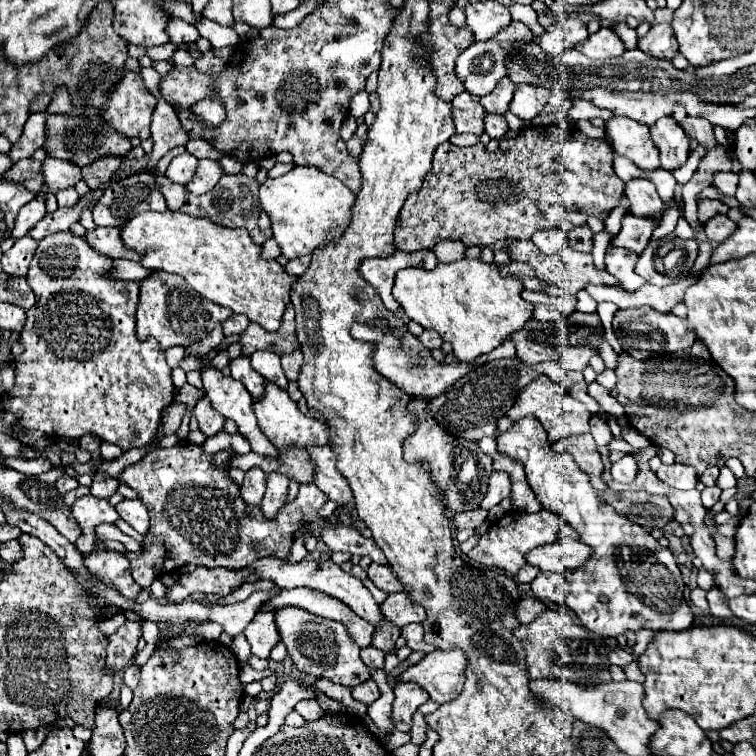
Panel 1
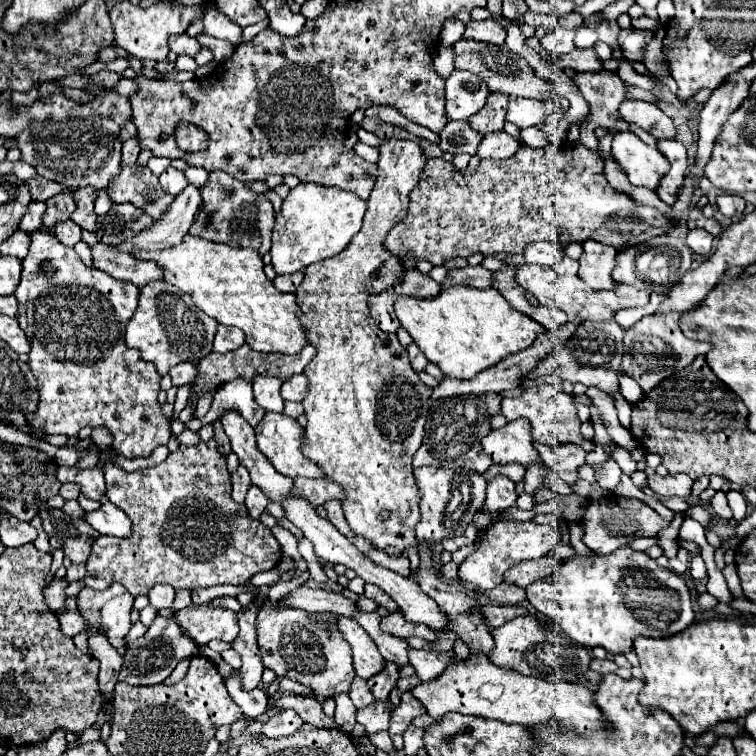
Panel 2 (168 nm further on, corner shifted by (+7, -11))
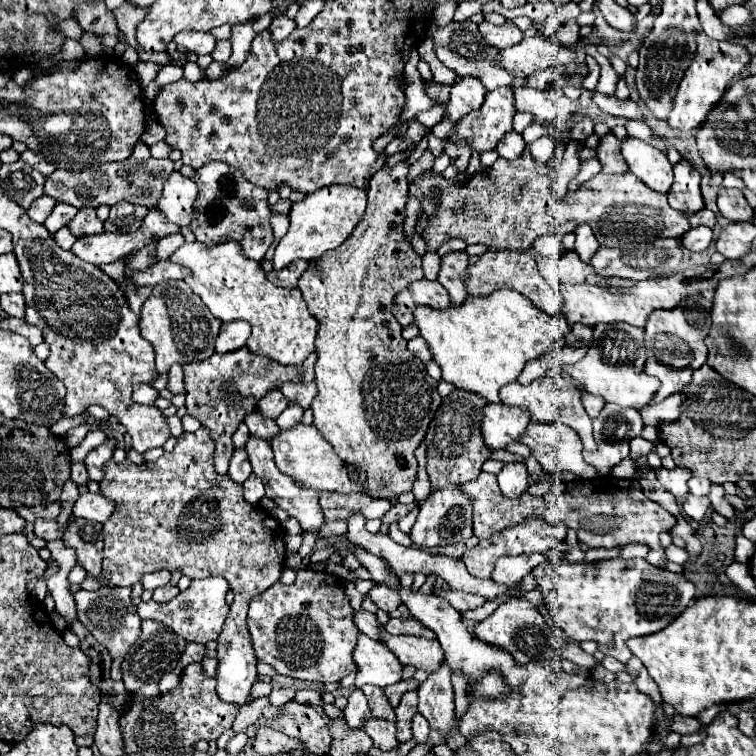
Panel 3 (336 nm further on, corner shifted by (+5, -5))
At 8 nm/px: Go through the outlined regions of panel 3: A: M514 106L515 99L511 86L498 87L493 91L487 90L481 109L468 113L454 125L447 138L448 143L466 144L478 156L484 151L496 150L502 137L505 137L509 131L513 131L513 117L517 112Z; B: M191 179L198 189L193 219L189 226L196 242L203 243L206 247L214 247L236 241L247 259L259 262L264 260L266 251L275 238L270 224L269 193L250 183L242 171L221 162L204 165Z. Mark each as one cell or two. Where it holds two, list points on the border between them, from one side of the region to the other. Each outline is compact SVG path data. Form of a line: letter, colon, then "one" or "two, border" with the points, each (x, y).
A: one
B: one

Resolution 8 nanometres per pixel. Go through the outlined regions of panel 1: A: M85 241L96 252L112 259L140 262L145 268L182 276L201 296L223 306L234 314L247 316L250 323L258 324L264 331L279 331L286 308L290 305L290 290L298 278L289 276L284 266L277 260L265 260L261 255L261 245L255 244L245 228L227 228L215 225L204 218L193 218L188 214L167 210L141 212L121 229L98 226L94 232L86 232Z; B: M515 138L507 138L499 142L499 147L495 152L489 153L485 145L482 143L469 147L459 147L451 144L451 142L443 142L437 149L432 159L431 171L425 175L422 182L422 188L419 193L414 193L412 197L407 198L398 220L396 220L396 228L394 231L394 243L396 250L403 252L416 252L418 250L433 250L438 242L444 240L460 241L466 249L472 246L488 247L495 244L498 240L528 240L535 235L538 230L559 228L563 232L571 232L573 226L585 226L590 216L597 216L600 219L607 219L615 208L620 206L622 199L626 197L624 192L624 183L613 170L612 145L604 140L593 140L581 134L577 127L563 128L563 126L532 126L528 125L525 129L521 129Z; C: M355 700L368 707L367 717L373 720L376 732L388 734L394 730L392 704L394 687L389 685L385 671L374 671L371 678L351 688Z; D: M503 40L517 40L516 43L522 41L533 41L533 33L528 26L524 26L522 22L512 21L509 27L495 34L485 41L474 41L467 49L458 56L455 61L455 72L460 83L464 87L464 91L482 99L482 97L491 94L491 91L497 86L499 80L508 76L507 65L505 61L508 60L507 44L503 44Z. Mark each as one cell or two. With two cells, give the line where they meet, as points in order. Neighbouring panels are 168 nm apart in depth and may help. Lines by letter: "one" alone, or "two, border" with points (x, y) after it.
A: two, border (120, 229), (122, 242), (141, 256), (140, 261)
B: one
C: two, border (371, 678), (378, 686), (380, 696), (369, 707)
D: one

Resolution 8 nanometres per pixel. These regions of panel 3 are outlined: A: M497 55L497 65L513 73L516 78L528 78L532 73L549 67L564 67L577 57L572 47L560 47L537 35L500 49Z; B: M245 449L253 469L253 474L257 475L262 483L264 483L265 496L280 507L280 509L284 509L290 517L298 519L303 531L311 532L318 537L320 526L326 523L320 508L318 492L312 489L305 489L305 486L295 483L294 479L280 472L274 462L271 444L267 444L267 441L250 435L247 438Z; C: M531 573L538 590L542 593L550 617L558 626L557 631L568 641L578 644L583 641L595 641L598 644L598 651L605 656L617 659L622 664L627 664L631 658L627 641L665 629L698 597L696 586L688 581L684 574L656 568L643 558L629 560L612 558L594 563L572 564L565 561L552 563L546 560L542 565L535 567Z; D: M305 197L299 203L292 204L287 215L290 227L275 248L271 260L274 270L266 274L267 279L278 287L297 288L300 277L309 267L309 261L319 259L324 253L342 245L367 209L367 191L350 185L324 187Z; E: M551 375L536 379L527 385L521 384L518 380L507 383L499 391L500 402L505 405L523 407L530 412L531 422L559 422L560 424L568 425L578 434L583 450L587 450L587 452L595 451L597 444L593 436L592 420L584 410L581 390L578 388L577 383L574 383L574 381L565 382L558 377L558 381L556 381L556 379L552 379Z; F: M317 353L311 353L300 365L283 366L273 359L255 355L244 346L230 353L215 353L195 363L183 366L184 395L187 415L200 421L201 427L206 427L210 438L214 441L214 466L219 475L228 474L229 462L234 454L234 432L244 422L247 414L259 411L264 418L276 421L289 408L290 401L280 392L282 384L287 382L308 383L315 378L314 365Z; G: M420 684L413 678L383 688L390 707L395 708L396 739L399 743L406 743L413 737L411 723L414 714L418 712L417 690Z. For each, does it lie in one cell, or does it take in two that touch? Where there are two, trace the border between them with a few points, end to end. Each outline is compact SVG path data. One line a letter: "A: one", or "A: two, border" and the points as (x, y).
A: one
B: one
C: one
D: two, border (308, 261), (297, 259), (290, 262), (284, 268), (274, 269)
E: one
F: two, border (279, 389), (273, 388), (270, 390), (257, 403), (257, 409)
G: two, border (416, 691), (407, 691), (394, 707)

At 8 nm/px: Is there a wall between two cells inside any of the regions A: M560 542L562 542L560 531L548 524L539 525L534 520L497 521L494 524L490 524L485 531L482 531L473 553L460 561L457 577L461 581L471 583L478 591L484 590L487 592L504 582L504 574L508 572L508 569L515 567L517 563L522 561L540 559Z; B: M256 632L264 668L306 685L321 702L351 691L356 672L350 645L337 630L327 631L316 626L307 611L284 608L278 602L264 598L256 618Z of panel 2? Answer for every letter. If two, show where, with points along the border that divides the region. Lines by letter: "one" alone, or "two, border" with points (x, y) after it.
A: one
B: one

